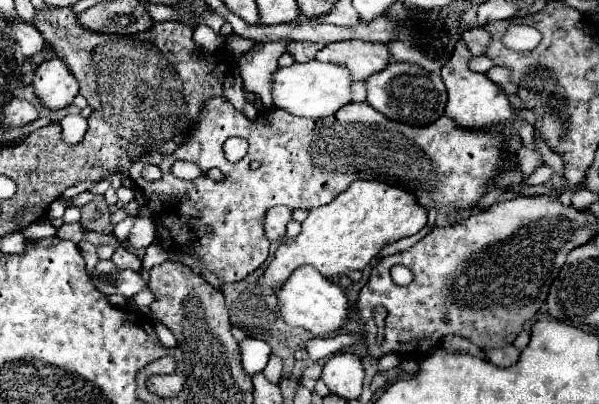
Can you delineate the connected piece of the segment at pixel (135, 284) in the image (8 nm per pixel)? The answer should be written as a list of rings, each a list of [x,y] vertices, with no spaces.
[[[98,260],[90,274],[90,282],[96,290],[100,290],[106,296],[122,294],[126,298],[138,294],[142,288],[148,286],[138,272],[120,270],[112,260]]]

